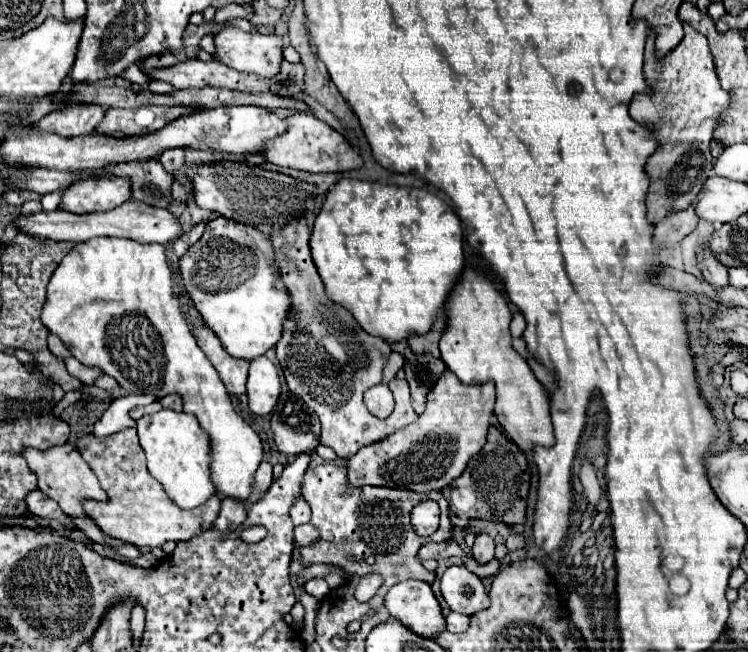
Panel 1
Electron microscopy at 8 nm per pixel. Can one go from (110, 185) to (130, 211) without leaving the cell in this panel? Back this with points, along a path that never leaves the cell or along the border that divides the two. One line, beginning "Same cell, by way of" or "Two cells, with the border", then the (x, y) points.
Two cells, with the border (58, 209), (78, 215), (108, 212), (131, 199)

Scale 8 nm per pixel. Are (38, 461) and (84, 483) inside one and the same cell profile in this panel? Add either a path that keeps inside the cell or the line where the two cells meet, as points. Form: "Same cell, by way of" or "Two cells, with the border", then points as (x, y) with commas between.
Same cell, by way of (65, 465)

